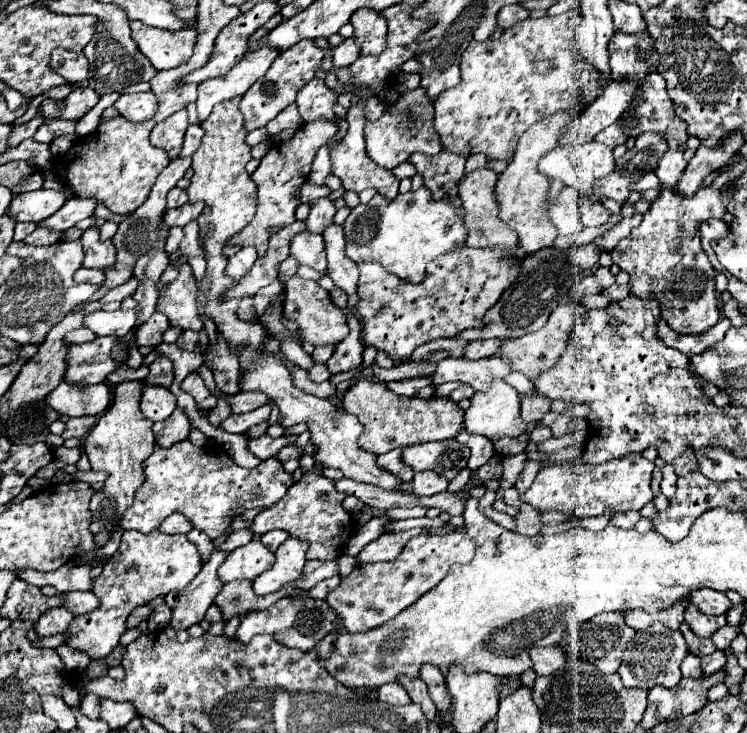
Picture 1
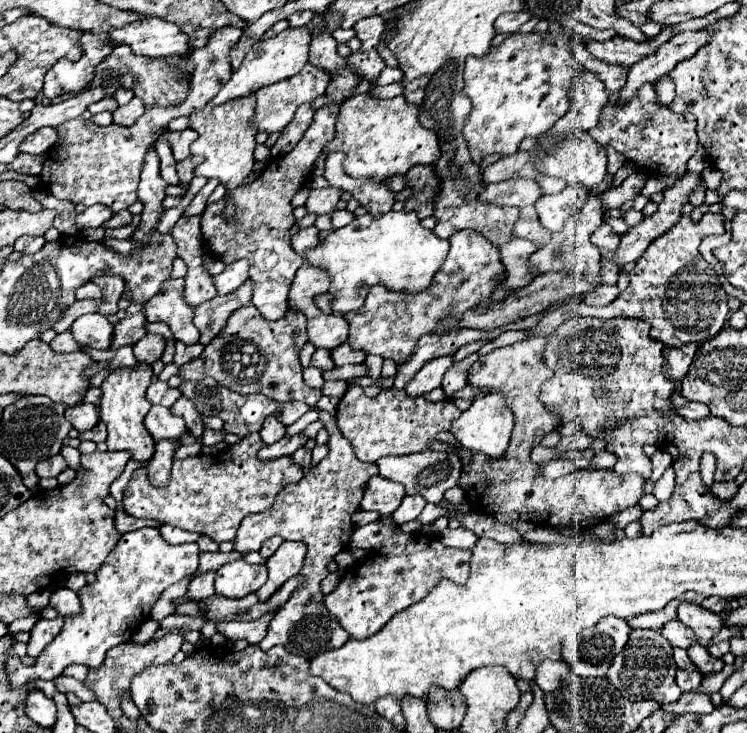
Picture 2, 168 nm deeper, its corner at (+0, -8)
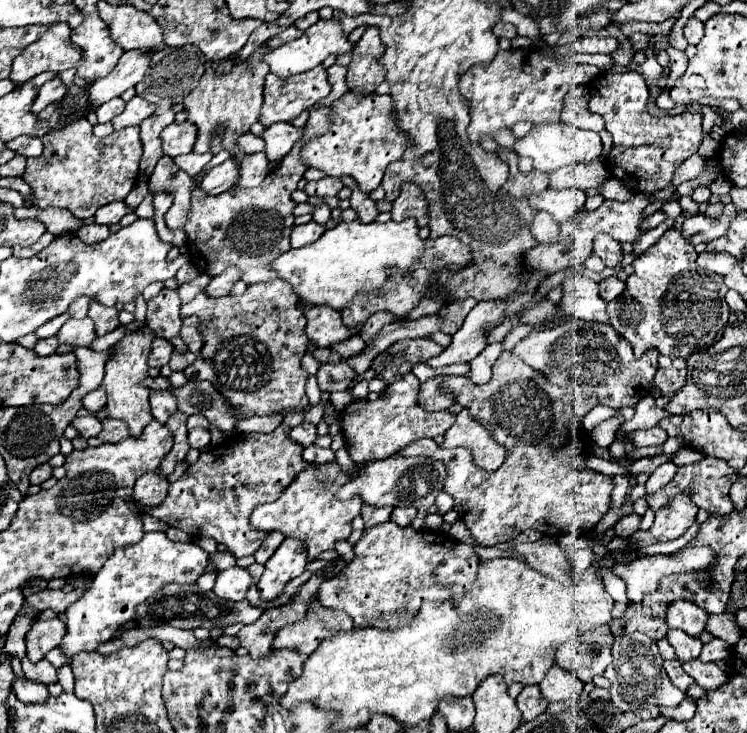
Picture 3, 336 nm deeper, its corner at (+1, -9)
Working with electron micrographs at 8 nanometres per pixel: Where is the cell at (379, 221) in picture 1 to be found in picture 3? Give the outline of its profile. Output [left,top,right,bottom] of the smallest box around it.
[270,220,424,310]

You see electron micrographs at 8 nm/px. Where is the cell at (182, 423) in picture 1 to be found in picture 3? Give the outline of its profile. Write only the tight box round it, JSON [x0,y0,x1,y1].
[134,472,168,508]

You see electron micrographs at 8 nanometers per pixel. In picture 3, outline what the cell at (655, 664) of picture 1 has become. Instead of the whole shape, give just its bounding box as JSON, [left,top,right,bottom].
[604,632,686,712]

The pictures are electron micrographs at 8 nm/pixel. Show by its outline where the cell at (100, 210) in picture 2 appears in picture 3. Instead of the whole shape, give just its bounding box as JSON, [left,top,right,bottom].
[96,202,136,226]

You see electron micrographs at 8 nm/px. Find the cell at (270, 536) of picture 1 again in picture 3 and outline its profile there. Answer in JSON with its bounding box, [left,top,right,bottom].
[254,532,286,564]

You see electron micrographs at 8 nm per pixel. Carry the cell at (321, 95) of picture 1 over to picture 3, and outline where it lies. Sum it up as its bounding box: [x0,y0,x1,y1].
[262,122,302,162]

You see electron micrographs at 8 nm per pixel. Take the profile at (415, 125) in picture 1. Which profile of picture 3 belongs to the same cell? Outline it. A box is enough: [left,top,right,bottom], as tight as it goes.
[300,92,408,192]

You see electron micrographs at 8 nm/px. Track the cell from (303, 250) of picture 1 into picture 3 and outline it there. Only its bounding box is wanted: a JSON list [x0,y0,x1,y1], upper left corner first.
[290,220,326,248]

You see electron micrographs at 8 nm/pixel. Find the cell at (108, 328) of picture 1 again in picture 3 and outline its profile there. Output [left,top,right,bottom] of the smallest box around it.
[56,318,96,346]

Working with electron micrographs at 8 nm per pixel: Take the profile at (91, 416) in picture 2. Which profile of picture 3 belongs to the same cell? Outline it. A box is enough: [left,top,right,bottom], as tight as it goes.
[72,414,102,438]

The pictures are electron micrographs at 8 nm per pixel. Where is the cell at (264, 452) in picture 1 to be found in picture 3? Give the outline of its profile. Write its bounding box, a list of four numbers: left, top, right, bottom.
[290,422,318,446]

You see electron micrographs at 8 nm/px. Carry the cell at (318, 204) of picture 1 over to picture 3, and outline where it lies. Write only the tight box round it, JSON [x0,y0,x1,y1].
[304,176,344,196]

